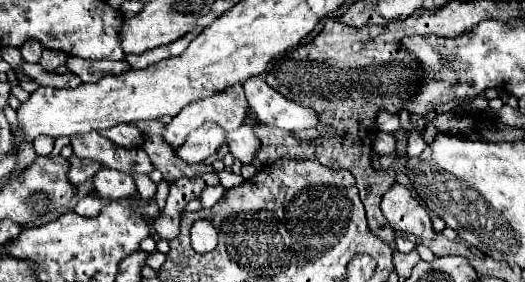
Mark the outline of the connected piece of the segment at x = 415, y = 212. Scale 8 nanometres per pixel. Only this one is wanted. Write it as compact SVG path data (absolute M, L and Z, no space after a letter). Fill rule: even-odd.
M393 184L383 196L381 210L395 230L415 234L423 240L435 240L437 234L433 230L429 212L413 198L405 186Z

